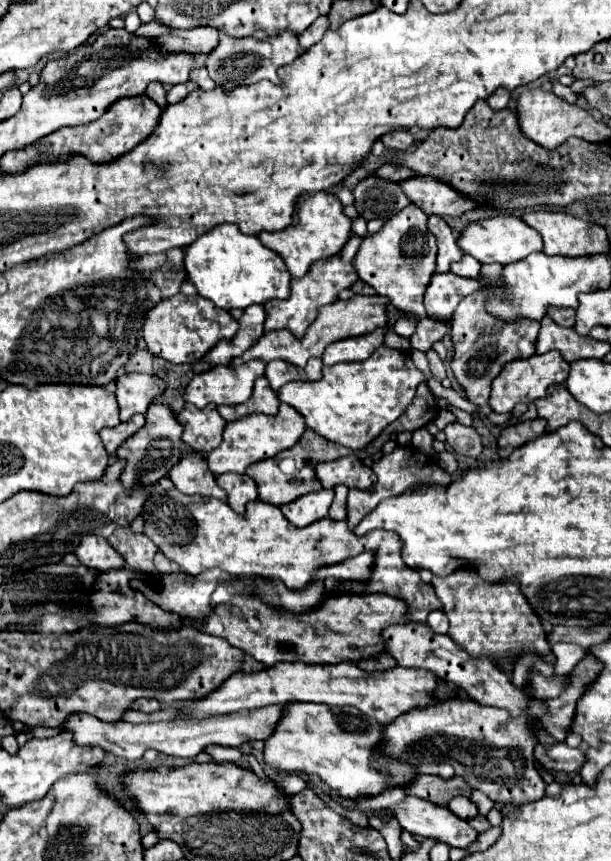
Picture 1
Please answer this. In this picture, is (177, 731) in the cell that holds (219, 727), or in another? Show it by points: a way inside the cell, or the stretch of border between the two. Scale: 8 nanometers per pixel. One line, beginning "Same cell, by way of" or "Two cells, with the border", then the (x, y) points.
Same cell, by way of (198, 731)

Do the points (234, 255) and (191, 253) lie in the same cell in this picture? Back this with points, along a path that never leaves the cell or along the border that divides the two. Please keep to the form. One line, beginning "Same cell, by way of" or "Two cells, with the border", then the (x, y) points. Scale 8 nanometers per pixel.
Same cell, by way of (220, 257), (214, 247), (209, 240)

